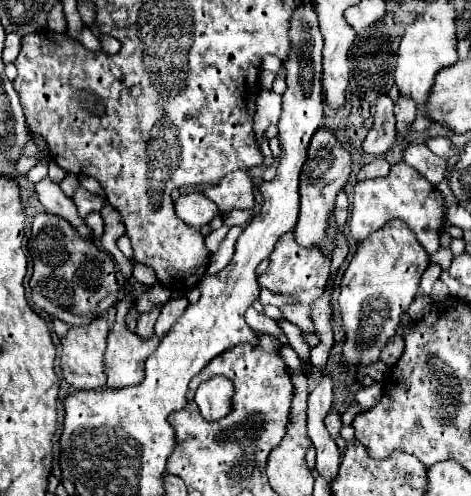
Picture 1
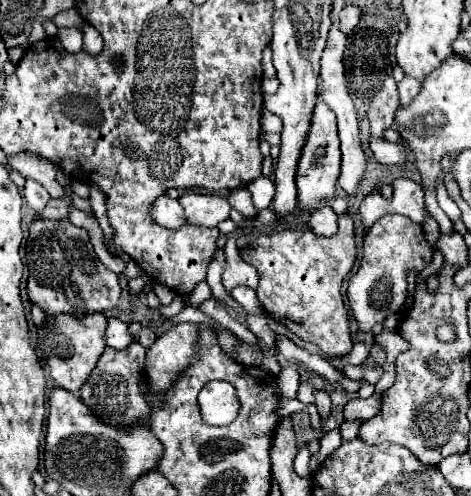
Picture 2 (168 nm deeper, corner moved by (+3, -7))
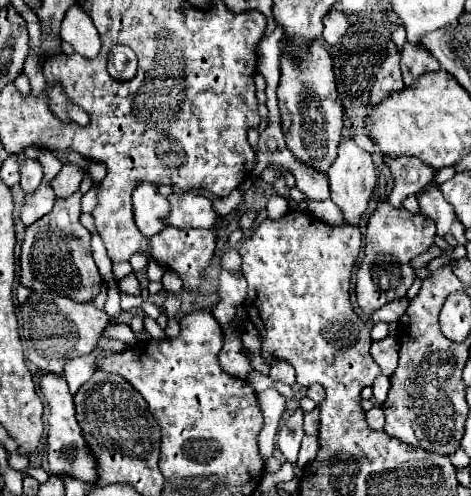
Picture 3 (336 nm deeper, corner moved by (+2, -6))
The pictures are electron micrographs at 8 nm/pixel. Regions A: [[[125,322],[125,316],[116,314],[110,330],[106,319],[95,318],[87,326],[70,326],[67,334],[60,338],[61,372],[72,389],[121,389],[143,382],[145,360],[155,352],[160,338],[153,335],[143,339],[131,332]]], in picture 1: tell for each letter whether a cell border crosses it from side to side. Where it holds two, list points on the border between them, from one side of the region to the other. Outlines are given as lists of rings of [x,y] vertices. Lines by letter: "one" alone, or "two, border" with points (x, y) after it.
A: two, border (110, 330), (106, 337), (105, 349), (102, 355), (105, 375), (104, 386)

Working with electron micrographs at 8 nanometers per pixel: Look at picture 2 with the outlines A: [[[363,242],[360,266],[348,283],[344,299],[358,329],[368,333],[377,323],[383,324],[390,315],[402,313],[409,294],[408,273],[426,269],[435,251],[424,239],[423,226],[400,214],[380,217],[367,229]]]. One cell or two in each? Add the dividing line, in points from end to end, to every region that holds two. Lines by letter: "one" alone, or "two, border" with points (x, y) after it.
A: one

